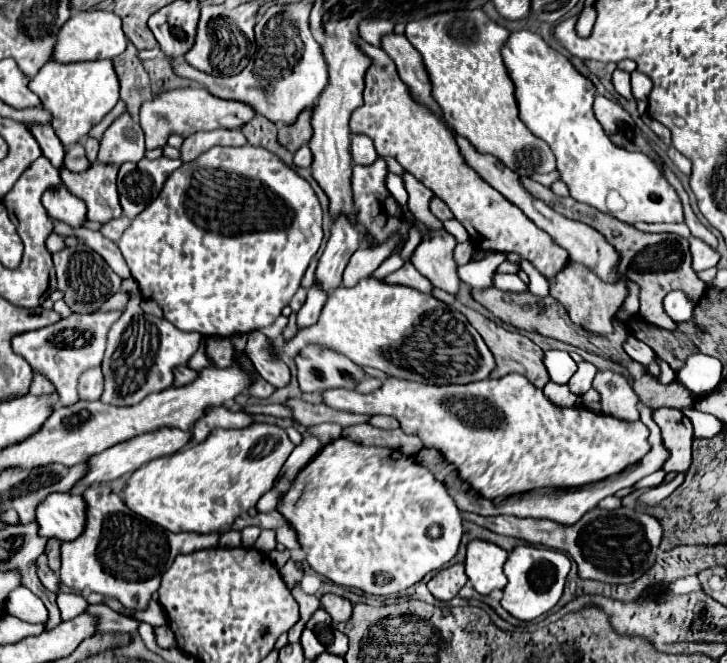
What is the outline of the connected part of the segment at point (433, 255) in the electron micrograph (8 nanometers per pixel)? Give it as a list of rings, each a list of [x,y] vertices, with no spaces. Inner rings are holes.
[[[431,231],[431,239],[425,239],[415,249],[411,263],[439,289],[457,295],[461,279],[457,275],[457,263],[453,257],[457,241],[445,231]]]

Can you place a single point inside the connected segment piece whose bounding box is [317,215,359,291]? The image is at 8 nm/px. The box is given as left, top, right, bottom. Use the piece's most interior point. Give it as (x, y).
(344, 241)

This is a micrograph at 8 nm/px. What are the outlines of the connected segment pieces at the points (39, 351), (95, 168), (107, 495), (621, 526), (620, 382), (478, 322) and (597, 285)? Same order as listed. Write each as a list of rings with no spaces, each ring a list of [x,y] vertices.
[[[119,311],[91,313],[91,315],[73,313],[73,315],[53,323],[49,327],[15,335],[11,339],[11,347],[17,355],[21,355],[31,365],[31,369],[35,373],[45,375],[57,387],[59,403],[65,405],[65,407],[71,407],[79,401],[79,397],[77,397],[77,379],[79,379],[79,375],[87,367],[101,365],[107,331],[109,331],[111,323],[115,323],[115,319],[119,319],[119,315],[121,315]]]
[[[93,163],[83,173],[73,173],[67,169],[61,169],[63,185],[81,201],[87,205],[87,219],[107,223],[111,219],[119,219],[123,215],[123,209],[119,205],[117,195],[117,167]]]
[[[109,485],[83,491],[87,503],[87,527],[83,535],[61,547],[61,581],[73,591],[93,591],[117,599],[121,605],[145,611],[151,595],[159,589],[161,575],[171,567],[179,553],[209,549],[217,545],[219,533],[171,533],[139,515],[135,515]]]
[[[595,507],[587,515],[583,515],[583,519],[579,519],[575,525],[561,525],[549,519],[519,519],[509,515],[497,515],[497,517],[481,517],[475,513],[461,513],[461,515],[463,519],[487,527],[489,531],[495,531],[499,535],[519,537],[529,543],[543,543],[551,549],[567,551],[567,555],[575,559],[581,579],[597,579],[605,583],[633,583],[635,579],[639,579],[645,571],[653,567],[657,547],[661,541],[659,523],[651,515],[637,513],[627,507],[619,507],[615,511],[605,511]]]
[[[599,371],[599,375],[595,375],[593,379],[593,389],[597,389],[601,395],[603,413],[627,421],[639,419],[637,411],[639,397],[635,395],[635,391],[631,389],[631,385],[623,375],[611,371]]]
[[[477,313],[477,319],[471,319],[469,323],[481,333],[481,337],[483,337],[485,343],[487,343],[487,347],[493,351],[493,355],[495,355],[495,359],[497,359],[497,369],[491,373],[491,377],[499,379],[499,377],[503,377],[503,375],[507,375],[507,373],[521,373],[521,375],[525,375],[531,383],[535,383],[535,387],[543,387],[543,385],[549,381],[549,373],[547,373],[547,367],[545,367],[545,363],[543,363],[545,353],[543,353],[543,349],[541,349],[539,345],[535,345],[531,339],[527,339],[525,335],[521,335],[521,333],[517,333],[517,331],[513,333],[513,331],[503,329],[501,325],[493,323],[491,319],[483,317],[481,313]]]
[[[569,261],[569,265],[559,273],[559,279],[551,283],[551,295],[567,309],[569,317],[573,317],[579,327],[599,335],[609,335],[613,331],[615,311],[627,297],[627,287],[623,287],[623,283],[603,283],[585,266]]]

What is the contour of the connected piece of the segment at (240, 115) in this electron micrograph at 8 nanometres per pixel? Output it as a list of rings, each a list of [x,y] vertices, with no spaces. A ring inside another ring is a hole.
[[[185,87],[185,89],[165,91],[163,95],[143,103],[139,123],[145,133],[145,149],[155,149],[155,147],[163,147],[167,143],[167,137],[171,135],[189,137],[197,131],[239,129],[243,127],[243,123],[249,123],[253,117],[255,117],[255,111],[247,103],[219,99],[203,87]]]

